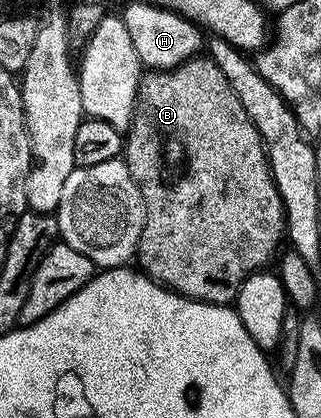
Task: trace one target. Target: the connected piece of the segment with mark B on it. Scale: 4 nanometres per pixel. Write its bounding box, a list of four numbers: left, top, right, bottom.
[123,56,287,307]

